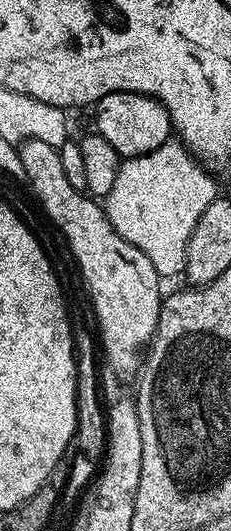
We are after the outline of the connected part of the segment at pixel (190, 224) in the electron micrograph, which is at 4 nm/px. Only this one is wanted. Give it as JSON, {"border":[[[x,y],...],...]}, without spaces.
{"border":[[[167,141],[147,155],[123,158],[112,193],[104,196],[104,210],[110,223],[156,269],[160,277],[181,276],[186,269],[188,241],[200,213],[215,199],[215,176],[207,171],[181,141]]]}

